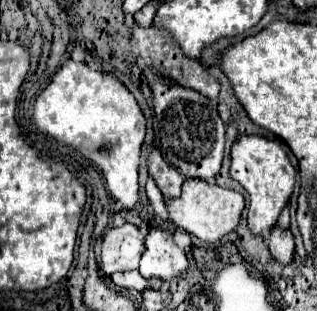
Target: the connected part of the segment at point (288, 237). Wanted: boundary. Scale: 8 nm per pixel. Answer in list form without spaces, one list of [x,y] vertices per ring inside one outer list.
[[[274,227],[274,233],[270,233],[268,247],[272,257],[280,265],[290,265],[294,261],[294,237],[290,231],[282,231],[280,227]]]

